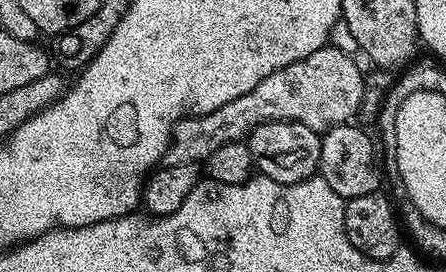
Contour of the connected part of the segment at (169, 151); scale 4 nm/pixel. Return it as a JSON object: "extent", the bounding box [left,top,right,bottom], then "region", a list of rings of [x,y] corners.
{"extent":[164,45,366,166],"region":[[[332,45],[320,47],[311,53],[311,57],[295,61],[295,65],[287,65],[271,73],[271,77],[263,77],[263,81],[259,81],[251,93],[243,93],[243,97],[235,97],[235,101],[227,101],[227,105],[219,105],[219,109],[206,115],[189,115],[179,120],[173,126],[173,137],[165,151],[164,166],[204,164],[215,149],[231,145],[231,141],[244,140],[260,123],[270,123],[273,119],[302,123],[318,133],[350,122],[363,101],[366,78],[353,58],[350,52],[340,51]]]}

